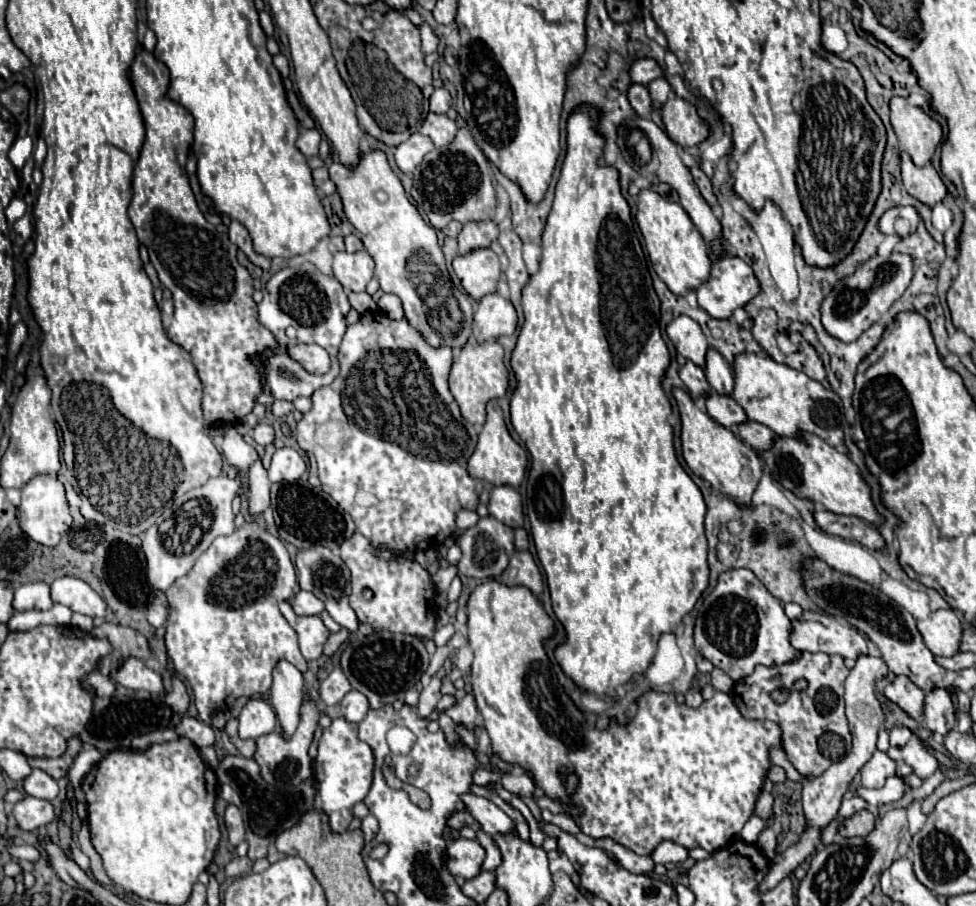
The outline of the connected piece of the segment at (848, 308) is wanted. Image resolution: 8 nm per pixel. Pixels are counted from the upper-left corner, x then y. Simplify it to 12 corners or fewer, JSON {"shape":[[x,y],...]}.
{"shape":[[872,256],[822,300],[826,332],[854,342],[904,294],[912,258]]}

